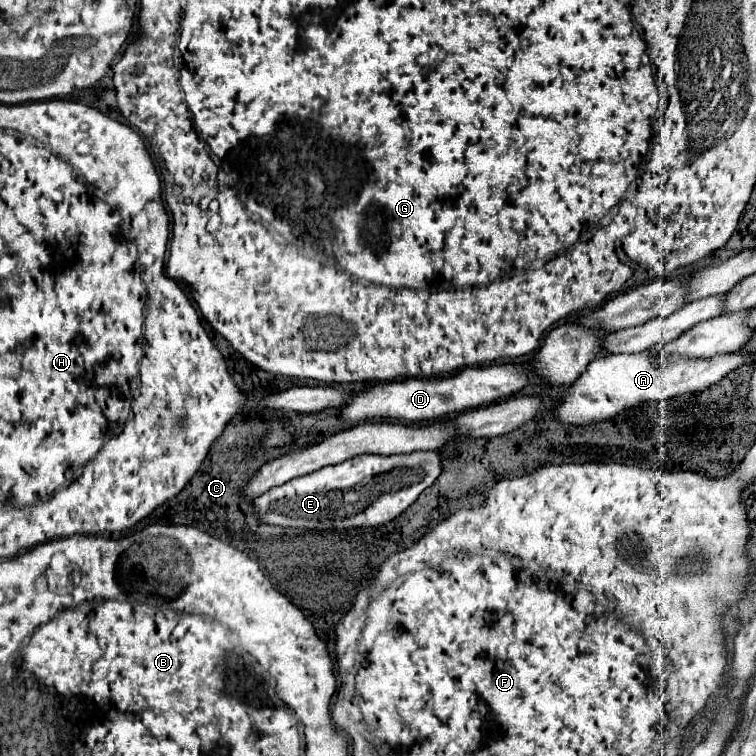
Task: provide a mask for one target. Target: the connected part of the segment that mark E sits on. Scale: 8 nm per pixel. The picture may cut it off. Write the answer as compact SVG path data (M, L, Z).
M439 451L407 455L357 455L339 465L295 477L255 499L259 517L269 525L301 529L377 527L401 515L443 473Z

